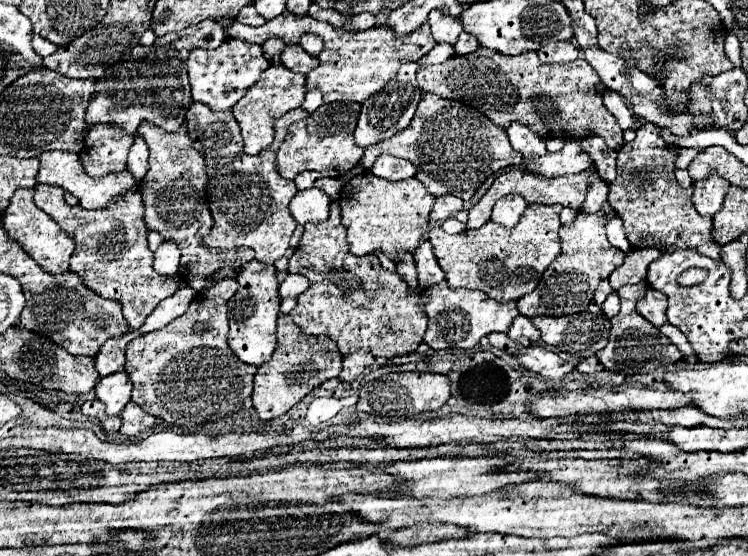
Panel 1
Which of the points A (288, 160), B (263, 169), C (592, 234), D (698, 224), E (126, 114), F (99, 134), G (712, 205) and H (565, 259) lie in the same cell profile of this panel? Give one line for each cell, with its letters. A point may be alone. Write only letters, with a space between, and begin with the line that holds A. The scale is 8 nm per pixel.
A
B
C H
D
E
F
G

